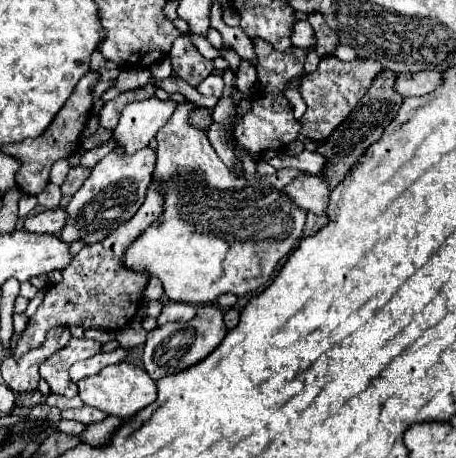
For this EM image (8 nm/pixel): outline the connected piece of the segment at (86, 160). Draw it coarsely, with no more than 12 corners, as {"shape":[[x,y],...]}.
{"shape":[[110,138],[104,146],[88,150],[80,156],[80,164],[94,168],[100,158],[116,148]]}

